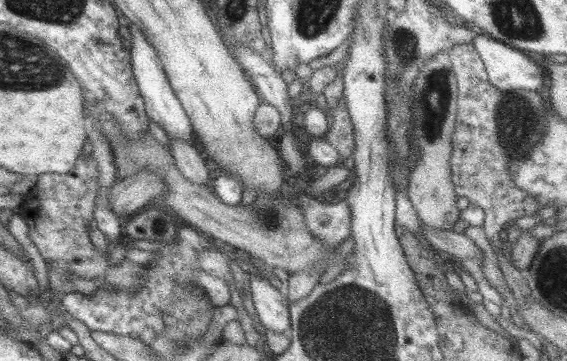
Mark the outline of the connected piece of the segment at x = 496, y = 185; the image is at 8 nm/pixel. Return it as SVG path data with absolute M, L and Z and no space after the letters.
M471 43L453 45L453 48L447 51L447 57L452 65L458 89L455 126L450 137L450 180L457 196L465 197L469 206L483 210L483 231L493 247L507 287L517 305L523 307L532 302L530 289L524 272L513 267L511 259L506 259L498 250L503 247L501 225L505 222L513 223L515 219L524 215L535 214L541 207L522 189L513 185L508 173L508 163L516 157L529 156L530 149L538 144L547 127L545 113L548 107L541 107L541 97L535 91L495 89L488 82L484 65Z

